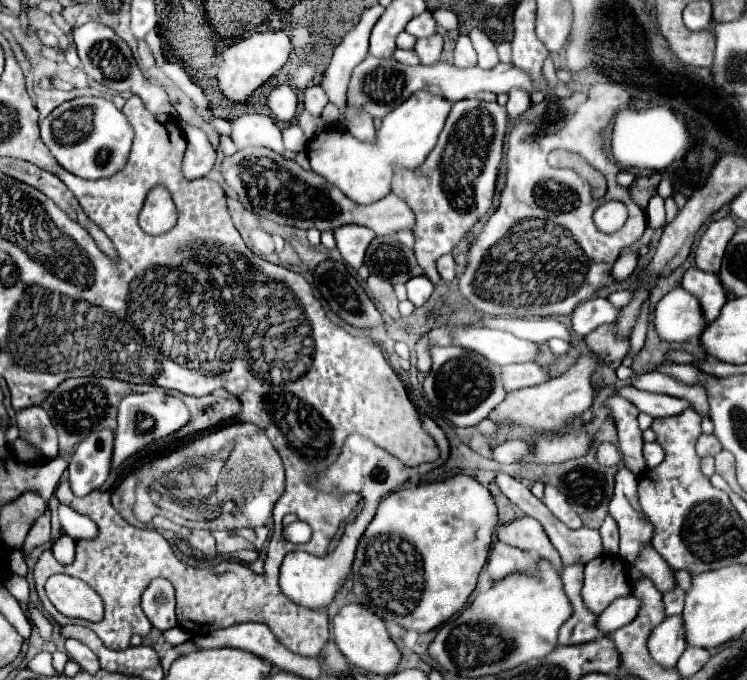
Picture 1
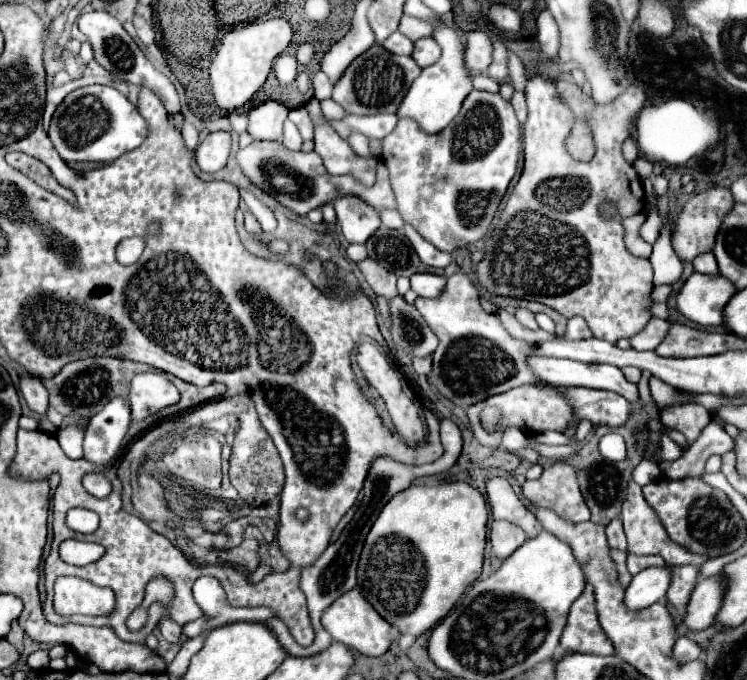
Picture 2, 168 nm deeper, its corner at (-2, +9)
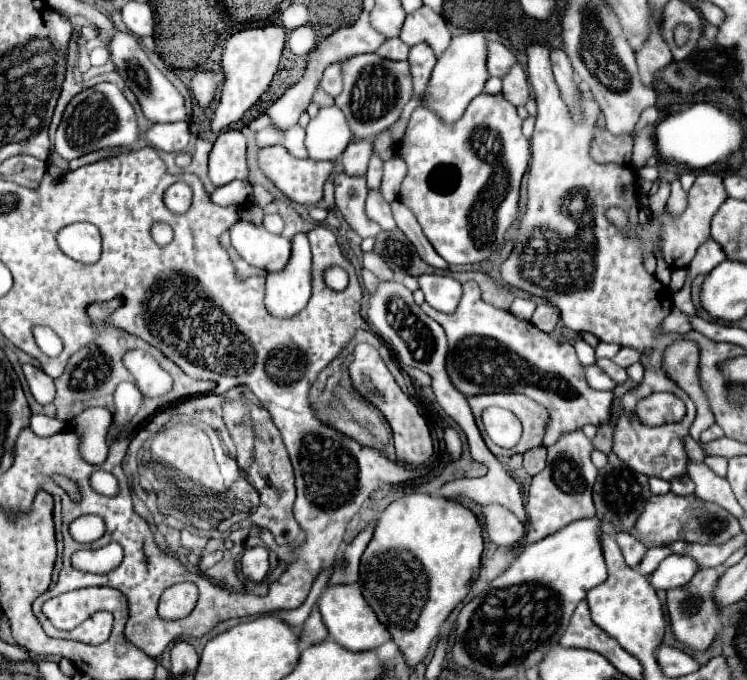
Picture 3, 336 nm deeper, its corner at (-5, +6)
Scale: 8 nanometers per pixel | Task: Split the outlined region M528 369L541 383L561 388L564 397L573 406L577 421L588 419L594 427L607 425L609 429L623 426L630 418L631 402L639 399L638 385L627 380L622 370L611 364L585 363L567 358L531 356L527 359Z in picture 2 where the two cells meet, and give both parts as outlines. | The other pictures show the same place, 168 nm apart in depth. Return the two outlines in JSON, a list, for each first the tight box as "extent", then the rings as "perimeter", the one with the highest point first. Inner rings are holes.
[{"extent":[527,356,639,402],"perimeter":[[[531,356],[527,359],[528,369],[541,380],[541,383],[555,387],[584,387],[598,390],[610,390],[621,394],[628,401],[636,402],[639,399],[638,385],[627,380],[622,370],[611,364],[585,363],[567,358],[553,358],[545,356]]]},{"extent":[561,387,630,429],"perimeter":[[[563,387],[561,392],[572,404],[578,422],[588,419],[594,427],[607,425],[615,429],[630,418],[630,401],[617,392],[584,387]]]}]

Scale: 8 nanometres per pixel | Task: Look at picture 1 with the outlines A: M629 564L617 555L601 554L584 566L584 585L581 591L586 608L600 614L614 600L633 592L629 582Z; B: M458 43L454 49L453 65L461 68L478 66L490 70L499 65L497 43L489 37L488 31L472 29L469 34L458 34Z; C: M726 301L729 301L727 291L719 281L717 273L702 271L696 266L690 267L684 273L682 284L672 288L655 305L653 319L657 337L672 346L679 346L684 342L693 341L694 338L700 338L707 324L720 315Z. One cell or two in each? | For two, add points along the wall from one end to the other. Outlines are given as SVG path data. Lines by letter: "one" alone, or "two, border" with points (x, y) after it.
A: one
B: two, border (469, 34), (469, 39), (476, 53), (477, 65)
C: two, border (680, 286), (690, 291), (698, 299), (703, 317), (707, 323)

